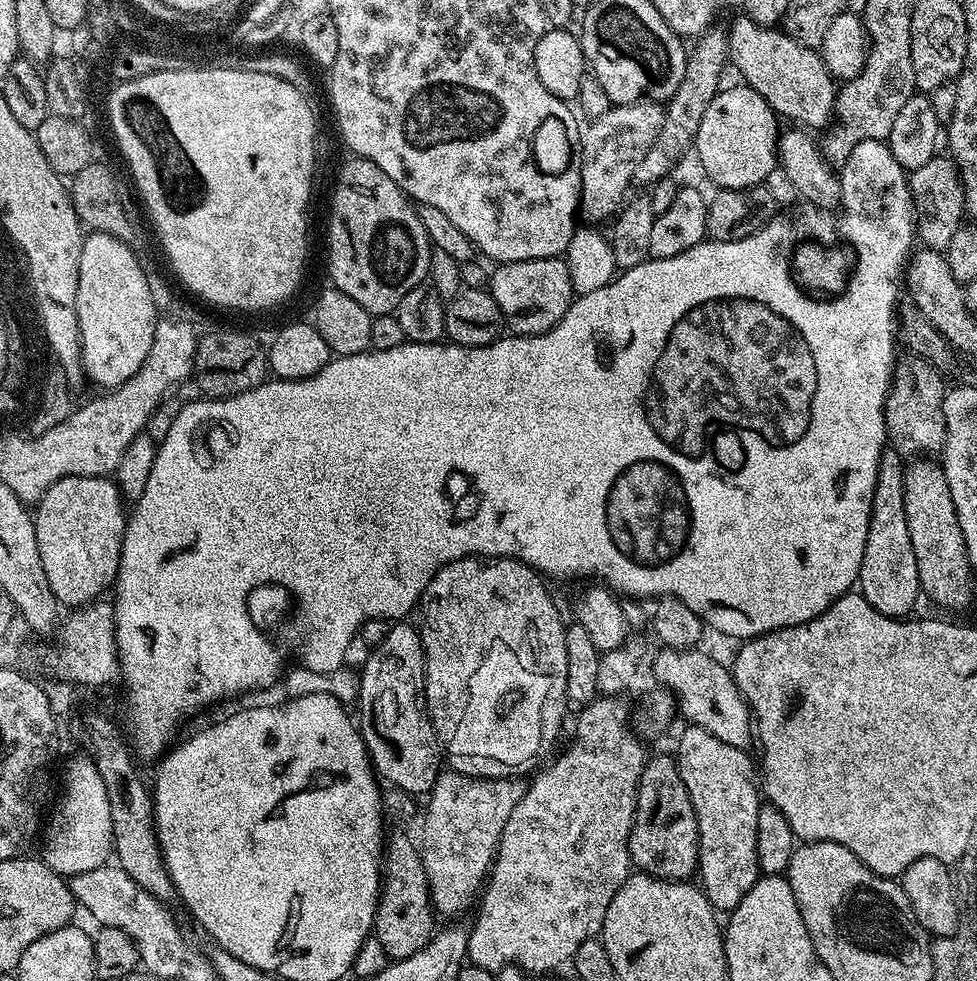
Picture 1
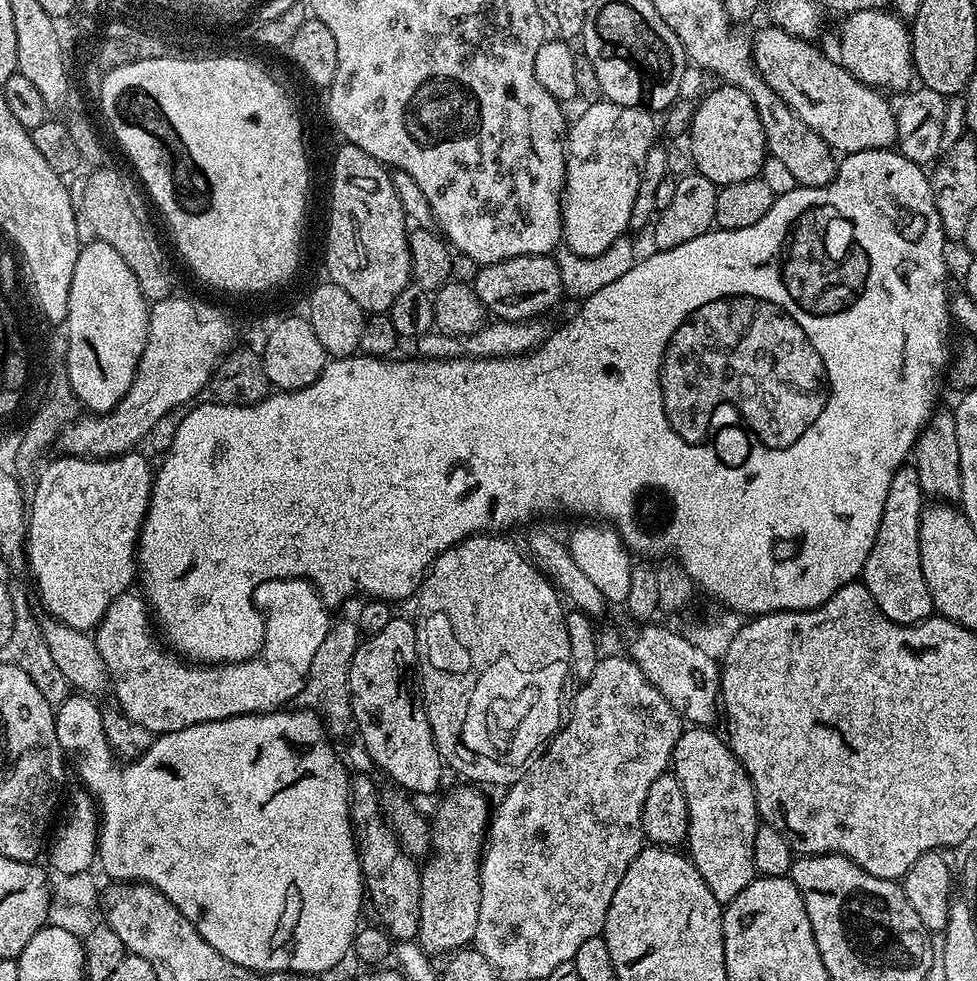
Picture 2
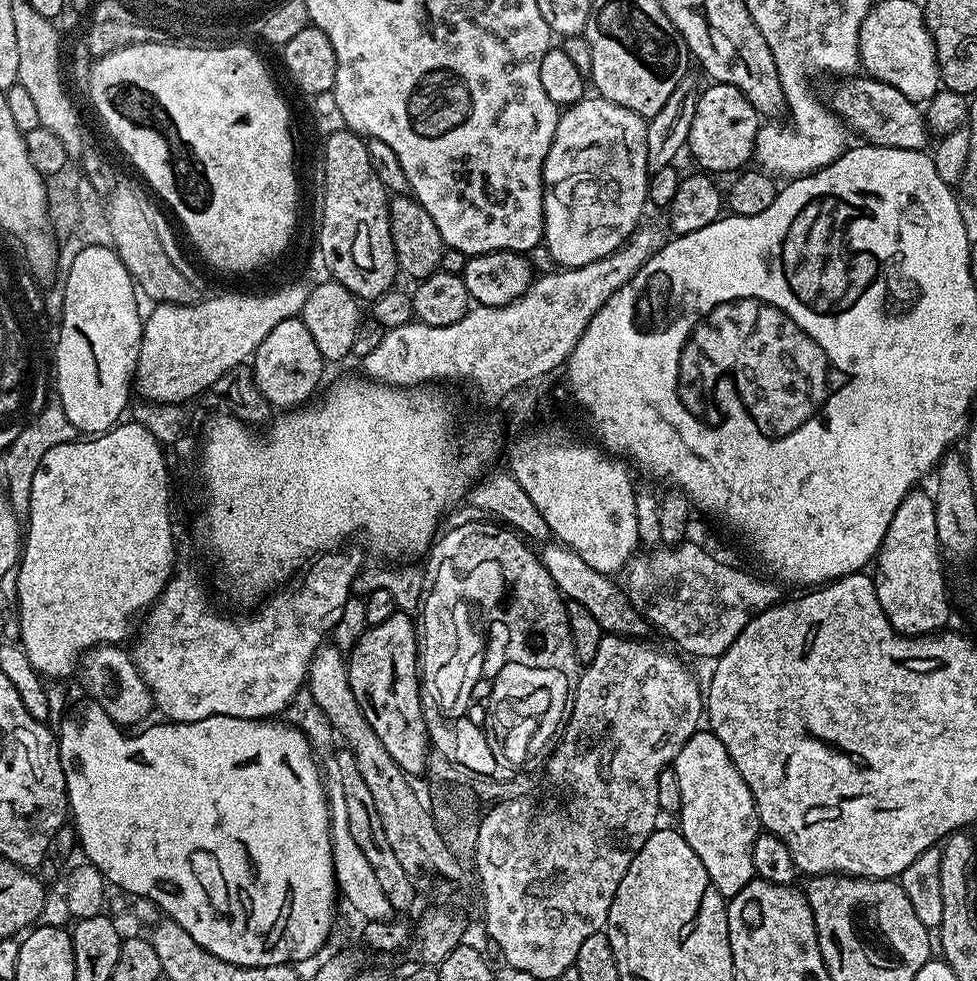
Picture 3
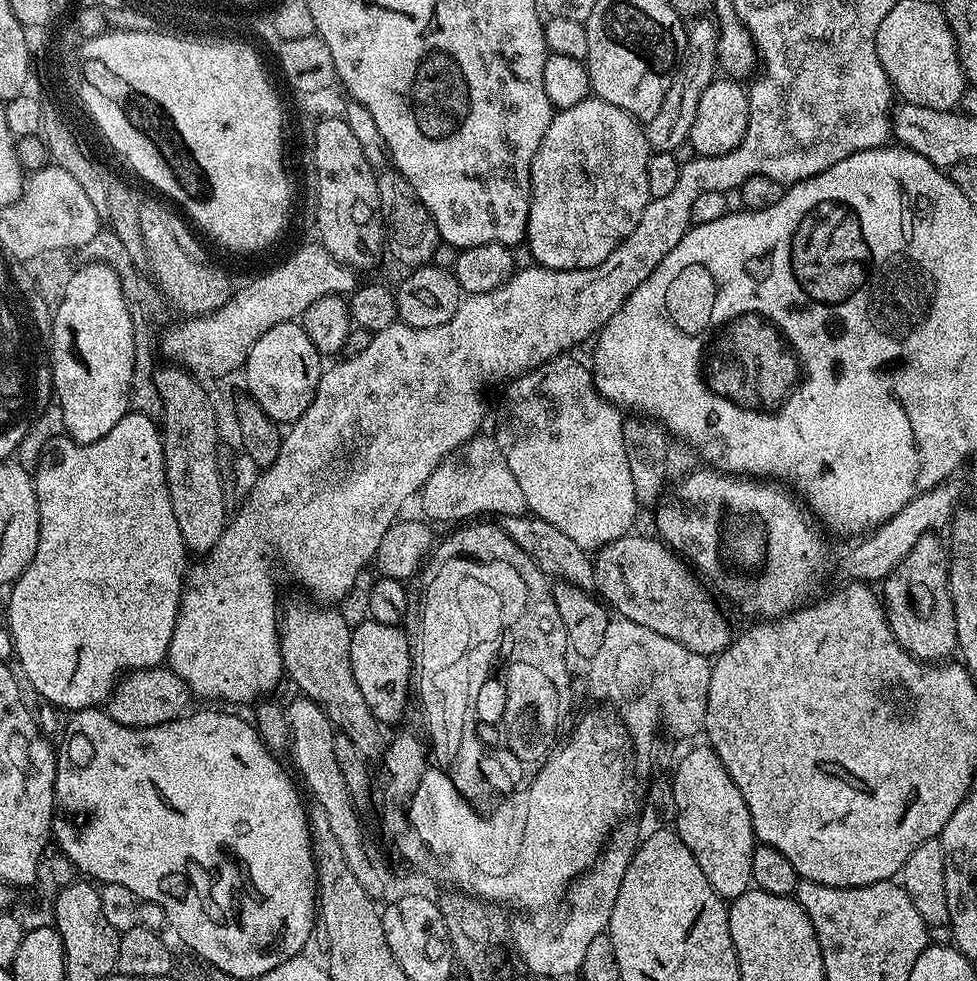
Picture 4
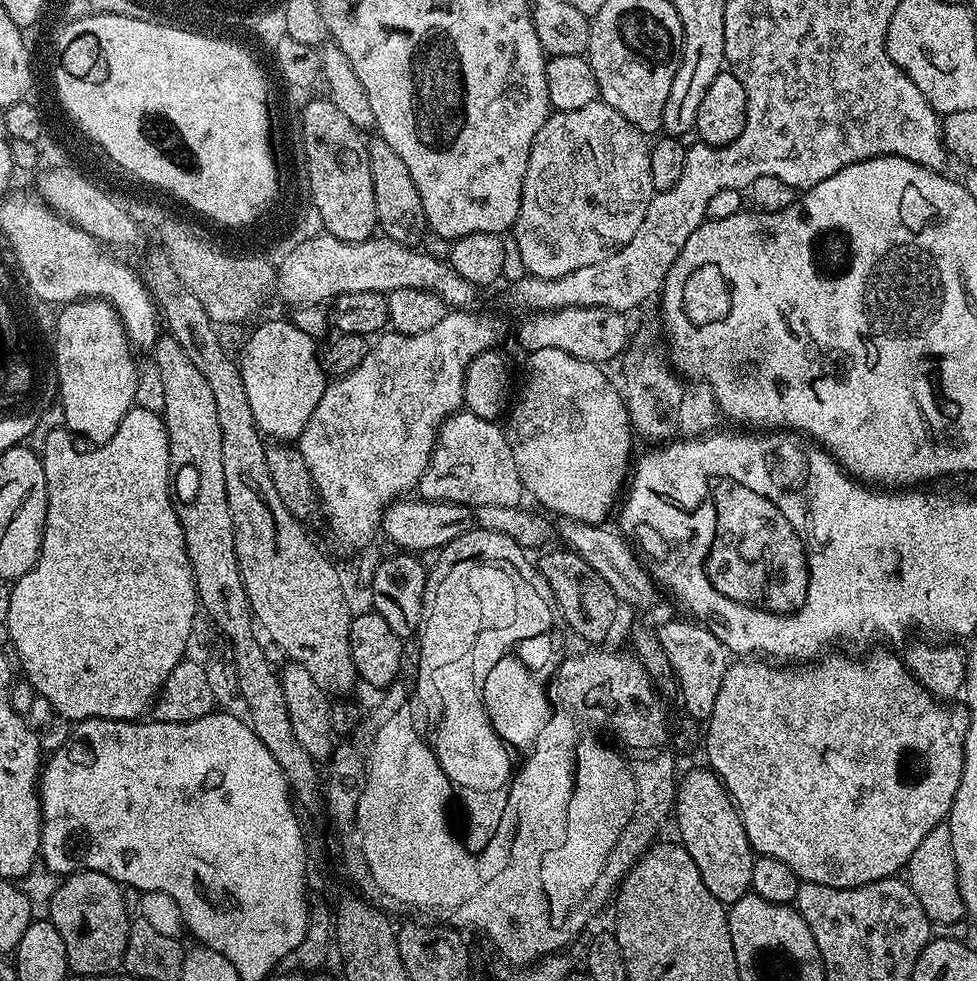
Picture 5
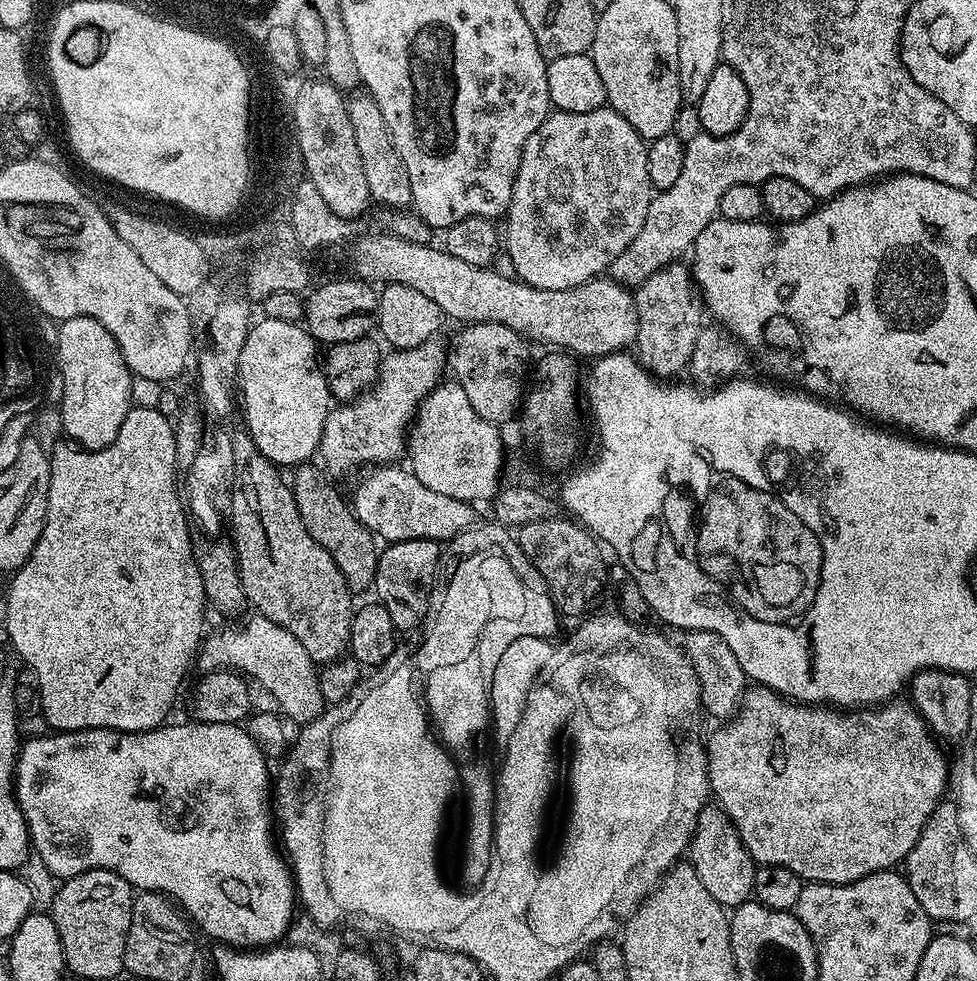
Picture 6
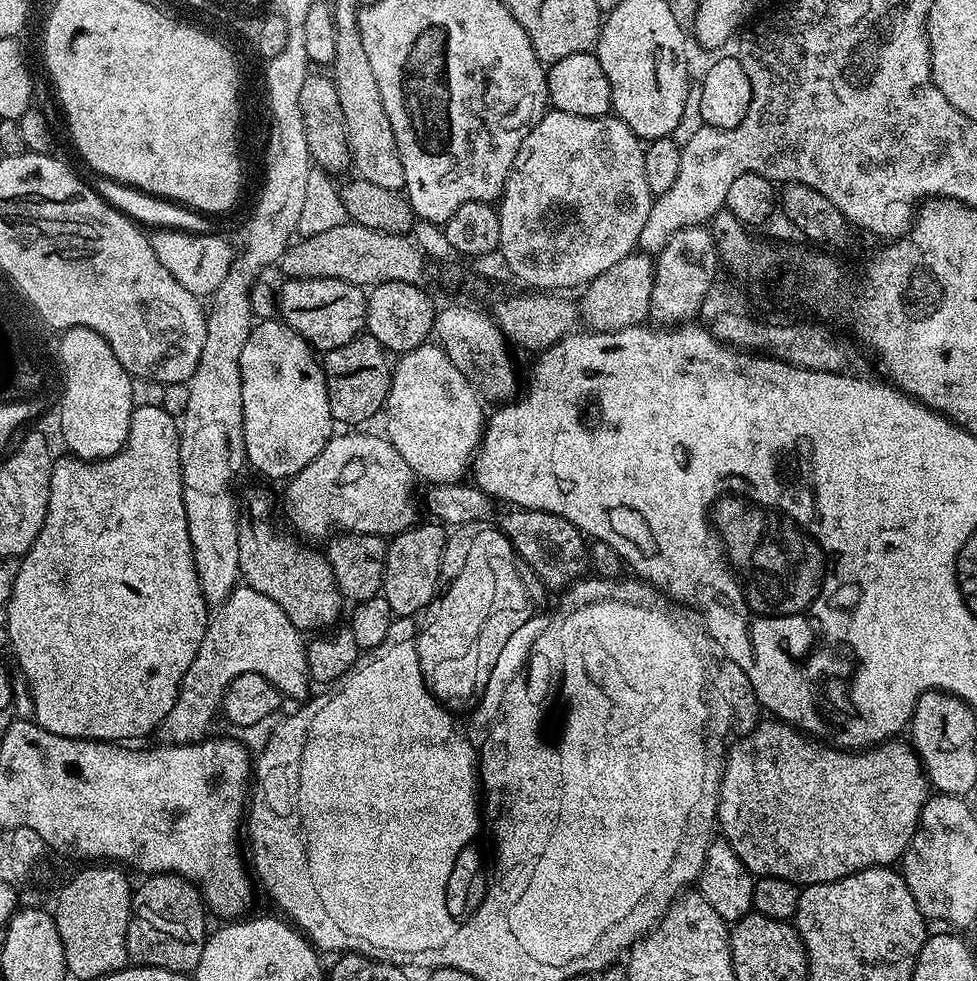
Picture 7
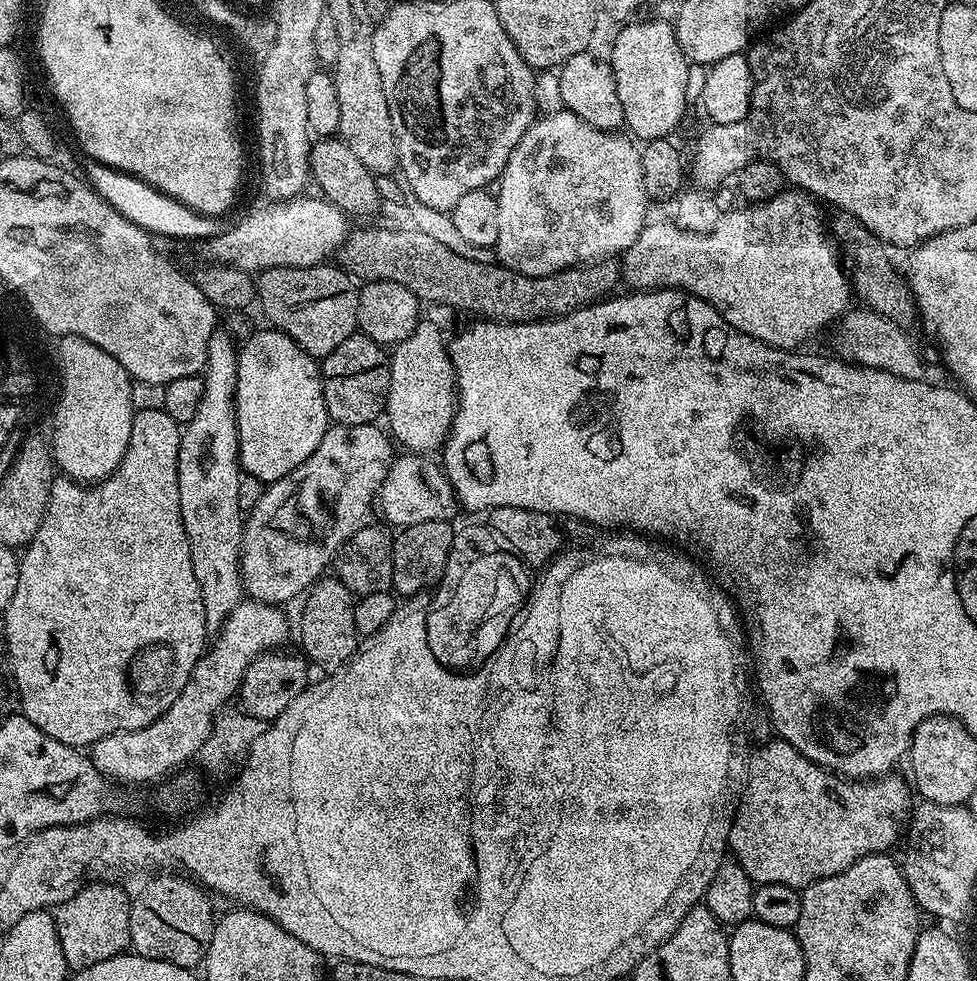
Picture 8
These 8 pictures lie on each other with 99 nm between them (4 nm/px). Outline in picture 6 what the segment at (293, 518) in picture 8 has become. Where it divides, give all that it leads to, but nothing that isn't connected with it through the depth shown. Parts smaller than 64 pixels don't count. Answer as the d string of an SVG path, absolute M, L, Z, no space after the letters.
M400 466L369 467L363 473L365 476L357 482L352 496L350 495L352 512L371 530L373 536L384 542L397 540L447 542L477 523L478 517L472 509L475 507L469 501L437 494L427 486L422 486L422 482L418 482L416 475L407 467L396 467Z

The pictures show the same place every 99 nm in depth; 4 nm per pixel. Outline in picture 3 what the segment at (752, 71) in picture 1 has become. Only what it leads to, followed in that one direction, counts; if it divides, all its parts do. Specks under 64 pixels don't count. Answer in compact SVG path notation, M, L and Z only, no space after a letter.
M853 74L837 84L840 85L832 92L830 107L855 135L857 132L867 143L883 148L924 150L929 147L928 121L917 101L906 98L906 94L894 90L894 86L886 86L886 82L873 80L867 74Z

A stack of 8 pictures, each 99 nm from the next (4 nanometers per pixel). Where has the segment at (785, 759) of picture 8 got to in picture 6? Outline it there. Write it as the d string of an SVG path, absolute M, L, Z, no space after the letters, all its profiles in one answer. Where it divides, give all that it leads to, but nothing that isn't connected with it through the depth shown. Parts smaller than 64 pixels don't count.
M752 686L745 691L736 715L723 721L719 725L720 729L712 737L707 737L708 787L715 803L724 809L730 822L734 822L746 850L757 865L786 866L786 870L794 870L794 874L798 874L805 882L849 884L875 872L895 869L907 860L910 850L914 850L914 842L918 842L922 826L945 799L944 791L947 788L949 791L950 780L948 784L948 760L939 748L941 745L937 737L929 732L928 725L911 703L896 703L900 702L889 702L859 710L837 710L831 706L813 706L785 700L769 688Z

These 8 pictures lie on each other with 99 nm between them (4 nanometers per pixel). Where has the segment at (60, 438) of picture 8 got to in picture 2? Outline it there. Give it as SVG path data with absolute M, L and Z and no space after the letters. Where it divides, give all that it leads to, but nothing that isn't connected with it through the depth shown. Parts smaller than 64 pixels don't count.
M95 238L89 239L81 247L78 262L74 262L74 278L70 282L70 302L68 303L67 330L72 333L72 341L68 344L67 374L70 378L72 392L81 405L84 404L89 413L109 412L130 390L134 382L134 374L138 362L142 358L142 350L148 341L149 301L144 299L138 286L138 278L122 262L122 254L114 250L106 242Z

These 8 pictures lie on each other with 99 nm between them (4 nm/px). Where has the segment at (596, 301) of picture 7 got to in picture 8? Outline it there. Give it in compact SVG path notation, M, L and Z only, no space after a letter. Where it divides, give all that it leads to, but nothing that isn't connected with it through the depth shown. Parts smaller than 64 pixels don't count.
M785 190L761 204L744 207L748 208L725 211L708 232L682 230L675 222L664 220L645 224L642 234L622 253L623 283L632 290L679 288L714 306L736 331L775 348L799 349L846 312L844 279L825 239L829 225L824 225L821 205L803 190Z

